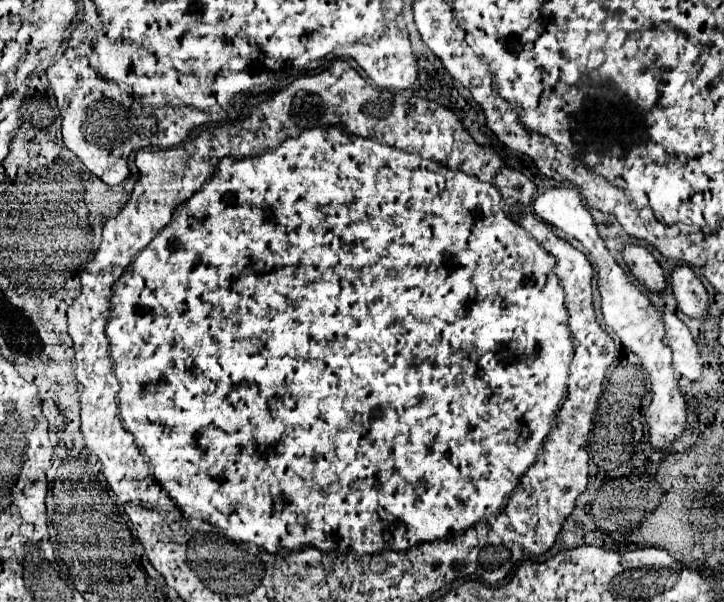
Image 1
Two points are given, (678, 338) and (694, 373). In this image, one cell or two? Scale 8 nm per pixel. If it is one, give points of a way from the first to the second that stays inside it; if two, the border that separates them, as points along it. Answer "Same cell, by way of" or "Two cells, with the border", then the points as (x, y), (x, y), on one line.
Same cell, by way of (687, 356)

